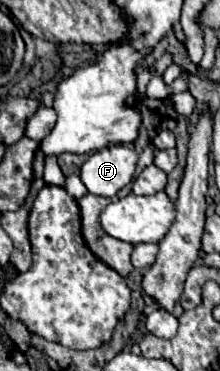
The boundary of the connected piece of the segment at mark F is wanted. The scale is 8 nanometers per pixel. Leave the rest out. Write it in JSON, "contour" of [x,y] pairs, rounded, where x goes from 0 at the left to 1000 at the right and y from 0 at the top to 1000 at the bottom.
{"contour":[[[500,391],[482,402],[427,407],[373,445],[364,482],[400,520],[518,531],[555,504],[573,504],[618,461],[627,412],[573,391]]]}

